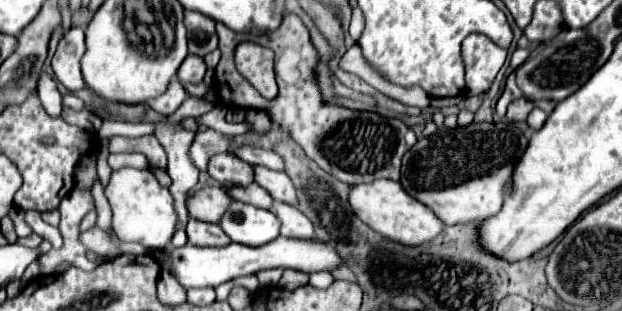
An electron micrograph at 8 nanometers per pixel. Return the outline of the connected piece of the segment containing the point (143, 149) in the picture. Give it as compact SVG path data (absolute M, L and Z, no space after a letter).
M145 135L145 137L139 137L139 139L123 137L123 153L133 153L133 151L147 155L151 165L155 165L157 169L167 167L167 155L165 155L161 143L155 139L155 135Z

